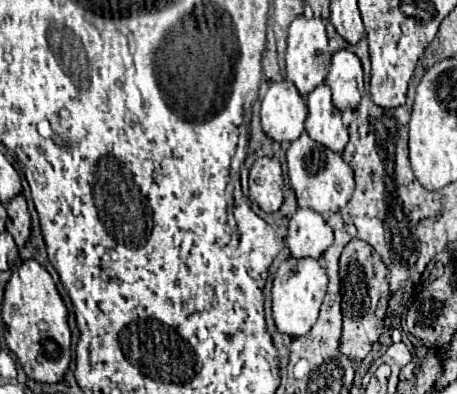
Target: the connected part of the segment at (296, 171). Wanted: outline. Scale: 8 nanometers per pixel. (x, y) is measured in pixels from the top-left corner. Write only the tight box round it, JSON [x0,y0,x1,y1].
[287,132,355,216]

